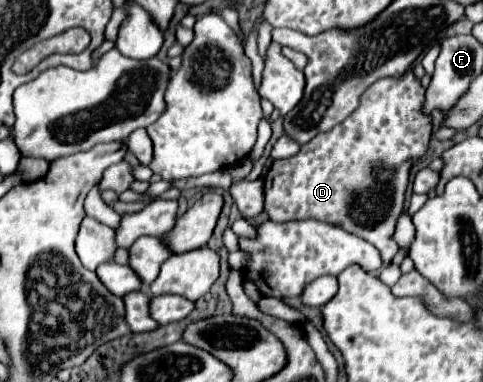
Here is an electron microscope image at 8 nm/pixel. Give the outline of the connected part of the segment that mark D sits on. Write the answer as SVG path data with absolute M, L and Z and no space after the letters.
M407 72L403 78L377 80L363 94L361 106L343 124L311 138L311 142L301 146L299 154L273 162L271 170L265 176L263 210L275 222L315 218L329 224L337 224L343 230L371 242L379 250L383 264L387 266L399 250L393 238L393 230L397 216L403 212L409 168L417 158L425 154L431 138L431 116L425 116L421 112L423 100L425 88L413 76L413 72Z

